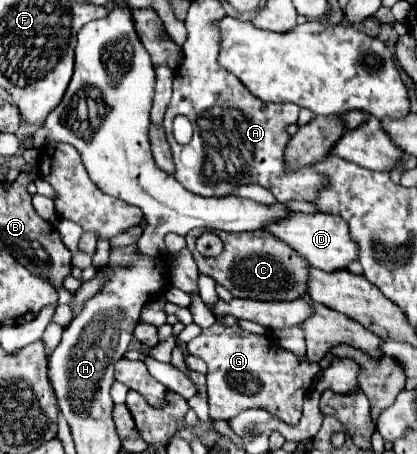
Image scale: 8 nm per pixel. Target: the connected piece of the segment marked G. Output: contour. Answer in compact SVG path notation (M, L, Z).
M215 322L187 344L189 354L199 356L207 364L209 416L213 420L231 420L253 408L267 410L287 424L297 424L301 404L311 388L311 378L321 370L319 364L301 364L291 352L271 346L267 336L249 334L239 326L227 328Z

